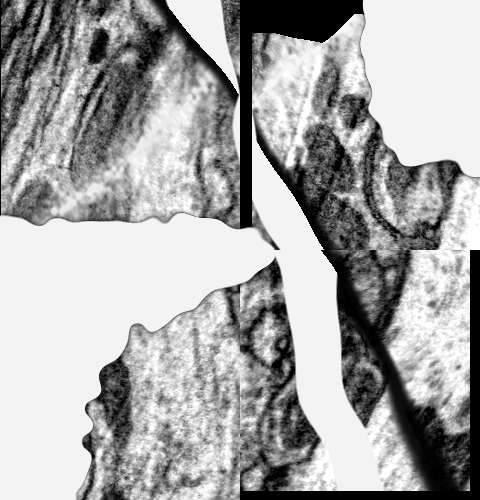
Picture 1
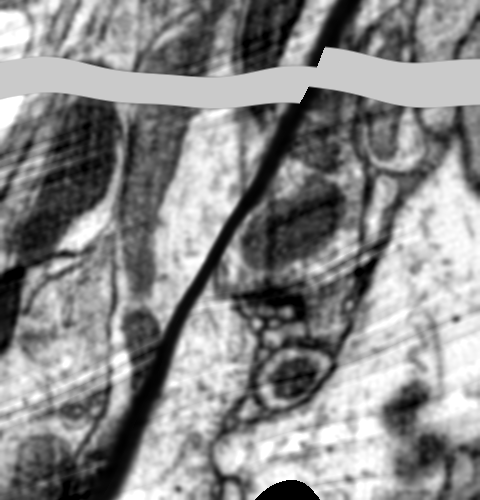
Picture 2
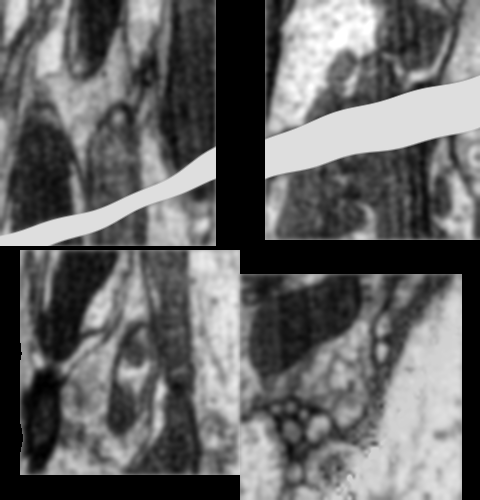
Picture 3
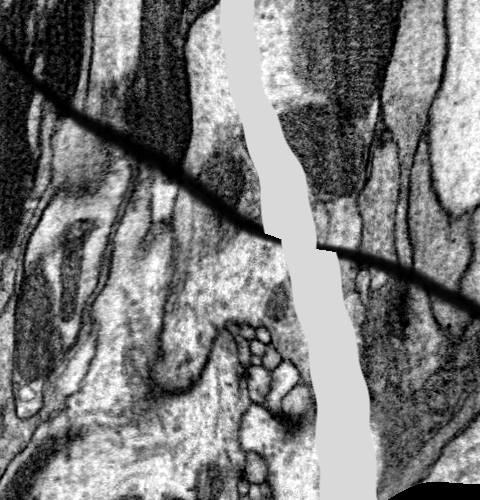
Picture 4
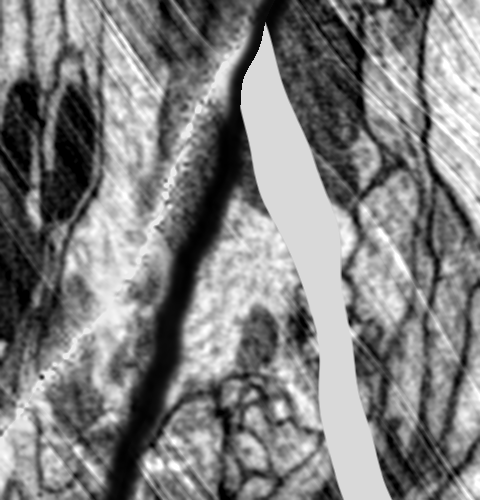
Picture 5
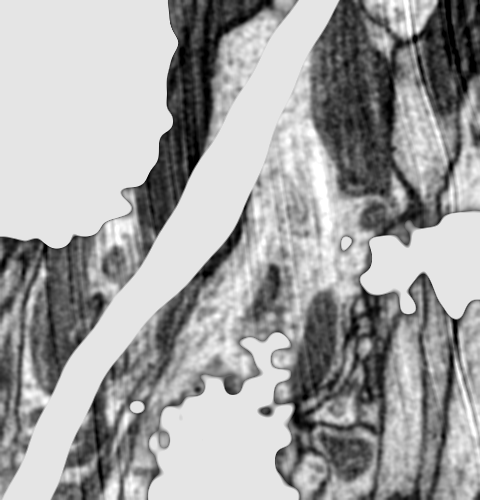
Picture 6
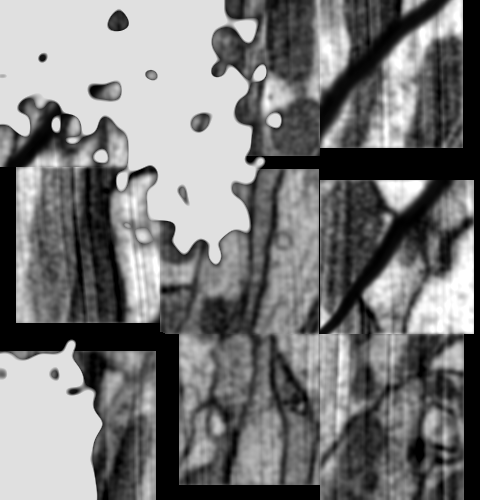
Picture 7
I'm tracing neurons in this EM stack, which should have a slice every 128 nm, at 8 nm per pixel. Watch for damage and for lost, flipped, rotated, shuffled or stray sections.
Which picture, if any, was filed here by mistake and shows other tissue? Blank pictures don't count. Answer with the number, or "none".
none

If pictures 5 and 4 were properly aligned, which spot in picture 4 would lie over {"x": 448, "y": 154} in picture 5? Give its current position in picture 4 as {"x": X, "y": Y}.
{"x": 432, "y": 148}

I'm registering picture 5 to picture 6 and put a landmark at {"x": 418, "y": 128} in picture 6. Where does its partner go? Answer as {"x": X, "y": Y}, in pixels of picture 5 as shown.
{"x": 379, "y": 104}

